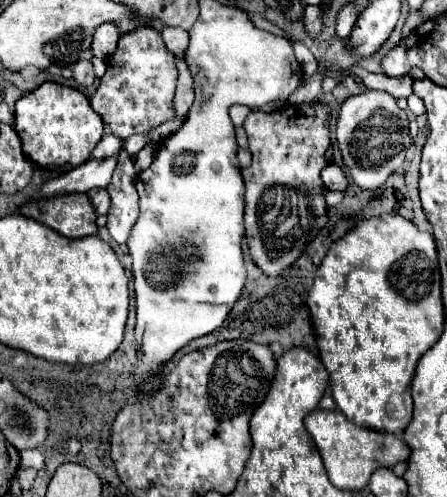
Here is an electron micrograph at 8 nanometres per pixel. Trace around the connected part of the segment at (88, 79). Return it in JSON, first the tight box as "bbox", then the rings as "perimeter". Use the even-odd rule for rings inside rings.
{"bbox":[73,58,95,86],"perimeter":[[[81,58],[79,62],[75,62],[75,66],[73,66],[73,78],[81,86],[91,86],[93,84],[95,72],[93,72],[93,64],[91,64],[89,58]]]}

